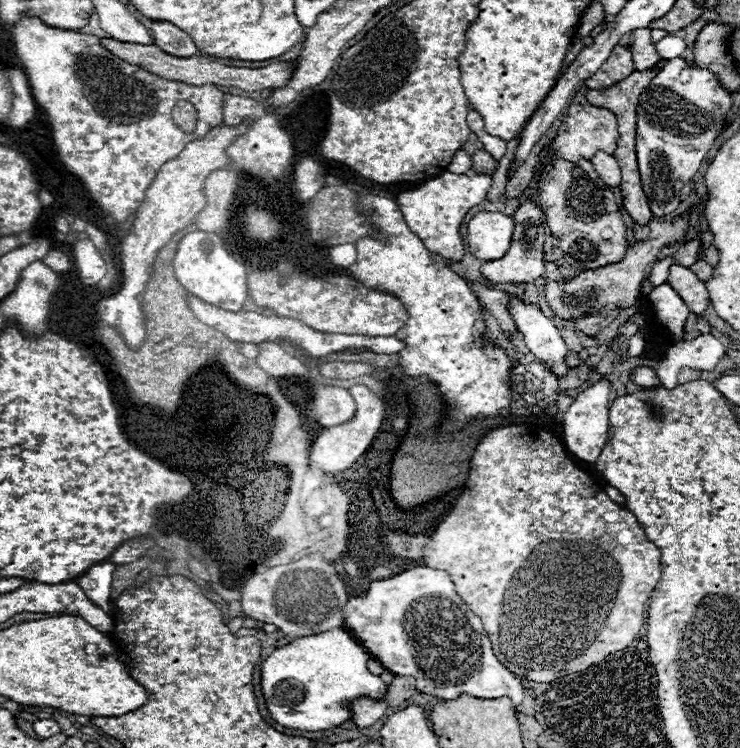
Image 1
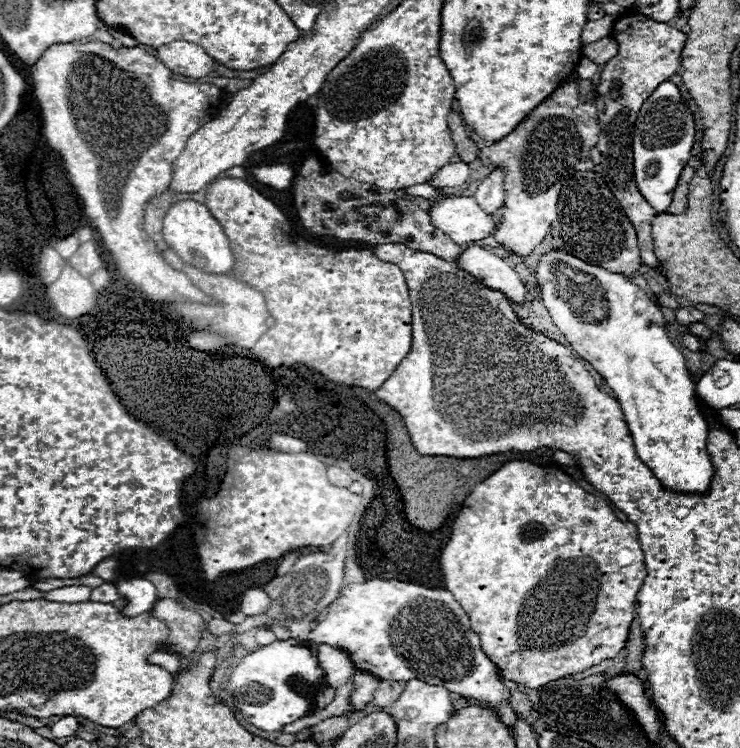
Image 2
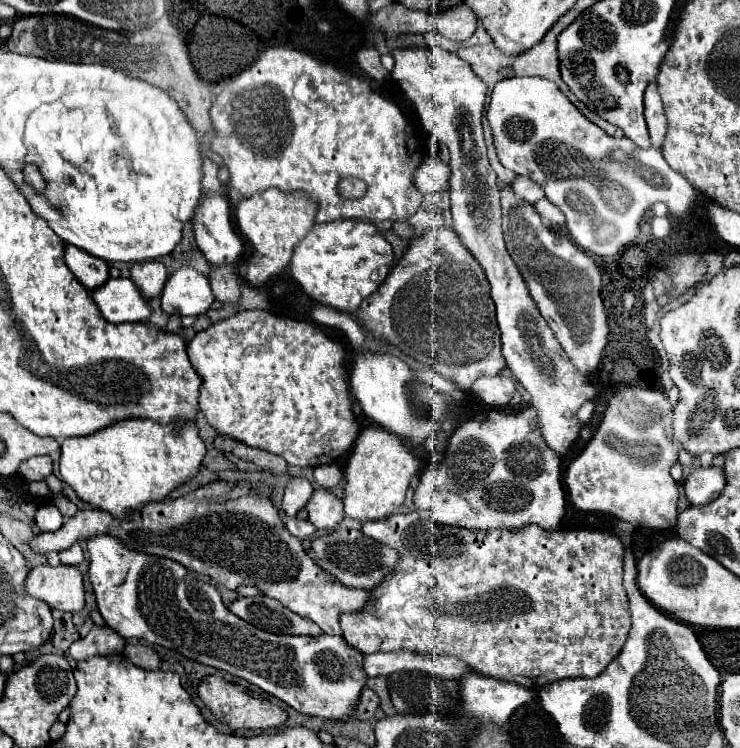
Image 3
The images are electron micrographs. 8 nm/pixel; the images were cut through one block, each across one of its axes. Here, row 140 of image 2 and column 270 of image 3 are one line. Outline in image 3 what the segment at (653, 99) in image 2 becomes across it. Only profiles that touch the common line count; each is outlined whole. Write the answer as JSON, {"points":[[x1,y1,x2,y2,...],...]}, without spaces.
{"points":[[114,536,90,538,88,552,90,582,94,586,98,610,102,612,106,624,110,624,120,636,142,638,150,644,160,644,164,648,184,654,186,658,244,678,250,684,262,688,264,692,280,698,300,714,336,720,346,720,352,714,352,706,356,704,368,676,362,668,364,656,352,646,348,646,342,636,284,636,258,630,242,618,234,616,222,604,220,592,212,584,196,580,194,588,194,576,178,562,130,550,120,540,114,540]]}

